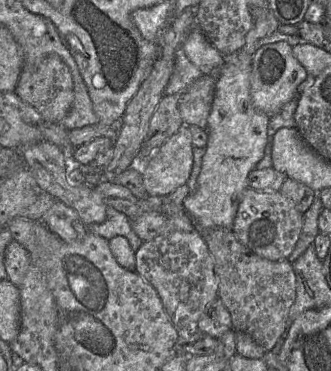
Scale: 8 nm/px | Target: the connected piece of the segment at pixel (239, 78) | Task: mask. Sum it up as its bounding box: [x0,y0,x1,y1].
[183,56,270,230]

